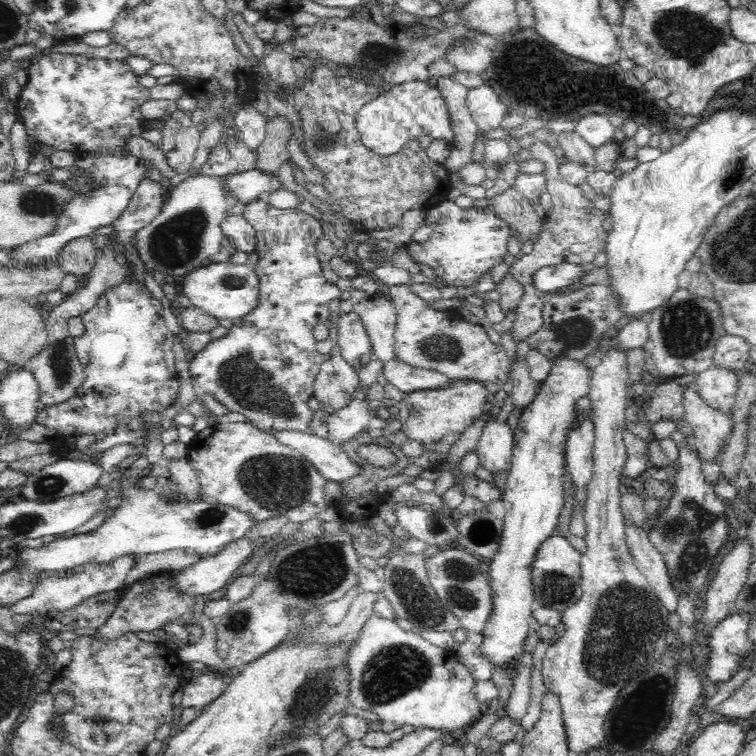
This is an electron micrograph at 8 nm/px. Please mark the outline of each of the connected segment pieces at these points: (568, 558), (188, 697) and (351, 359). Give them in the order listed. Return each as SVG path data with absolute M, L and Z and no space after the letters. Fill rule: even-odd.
M558 534L548 538L542 545L538 546L538 552L534 554L532 562L532 590L536 599L548 607L561 613L578 598L582 596L581 589L581 556L580 551L574 549L570 542Z
M216 671L208 674L195 673L183 689L181 698L182 709L206 708L208 704L220 696L225 688L223 674Z
M348 312L339 319L337 328L337 345L343 359L359 371L373 359L372 343L362 318L356 312Z

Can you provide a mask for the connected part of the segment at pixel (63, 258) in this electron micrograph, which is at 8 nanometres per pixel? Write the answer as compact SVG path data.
M83 237L64 246L57 263L66 274L77 278L87 276L94 267L96 250L91 237Z

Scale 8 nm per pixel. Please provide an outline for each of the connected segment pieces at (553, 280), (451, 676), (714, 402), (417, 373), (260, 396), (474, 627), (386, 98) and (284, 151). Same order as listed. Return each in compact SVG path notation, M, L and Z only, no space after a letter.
M568 263L545 267L534 274L533 284L540 293L558 293L574 287L583 278L586 268Z
M373 612L351 644L345 663L349 676L347 699L356 708L378 714L382 720L382 731L386 735L409 725L459 737L480 715L481 703L476 700L473 691L478 680L471 677L470 671L457 659L452 649L440 648L420 634L404 631L395 620Z
M712 364L708 370L697 373L692 378L694 389L706 406L729 414L739 390L739 372Z
M398 357L383 364L383 373L389 384L402 393L442 389L455 382L442 373L410 366Z
M265 197L245 204L243 217L256 231L256 249L254 253L258 255L259 260L253 270L259 277L260 282L258 306L252 310L251 314L248 314L243 318L238 318L236 322L234 322L233 327L228 330L228 334L226 334L226 336L208 343L203 350L196 354L189 354L189 370L191 378L193 379L193 385L197 388L198 393L211 395L216 399L216 401L224 405L229 412L240 412L240 414L244 414L244 416L249 418L250 422L252 422L256 428L268 434L277 430L295 430L304 433L311 433L308 423L315 411L308 407L308 401L312 396L314 396L314 380L316 380L315 378L320 370L321 364L325 361L324 355L316 350L318 342L314 338L314 330L318 324L327 323L327 319L329 318L329 301L340 298L341 296L341 292L338 290L336 284L329 284L326 281L326 278L324 278L322 264L318 261L318 253L316 253L317 245L324 236L324 232L322 232L322 224L320 224L318 219L297 207L286 210L274 208L274 206L272 206Z
M454 546L439 549L436 556L428 556L425 565L432 588L441 603L459 618L460 626L466 631L483 634L493 607L493 592L486 571L486 562Z
M420 80L389 86L384 94L380 94L378 98L366 102L366 104L360 108L358 114L356 114L355 127L359 132L361 144L380 156L396 154L403 149L406 141L418 138L418 136L422 134L427 134L432 140L444 140L446 144L451 144L454 136L446 101L441 95L441 92L438 91L437 87L428 86L427 81Z
M276 115L267 121L266 136L263 143L255 148L256 170L277 176L278 168L290 158L288 141L293 135L292 123L286 116Z

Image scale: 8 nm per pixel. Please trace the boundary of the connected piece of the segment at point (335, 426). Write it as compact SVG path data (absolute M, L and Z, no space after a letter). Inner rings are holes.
M359 384L350 405L327 416L325 422L328 428L327 439L332 441L332 444L340 446L350 438L355 438L359 432L368 429L367 422L368 417L371 416L373 404L368 400L367 391Z

